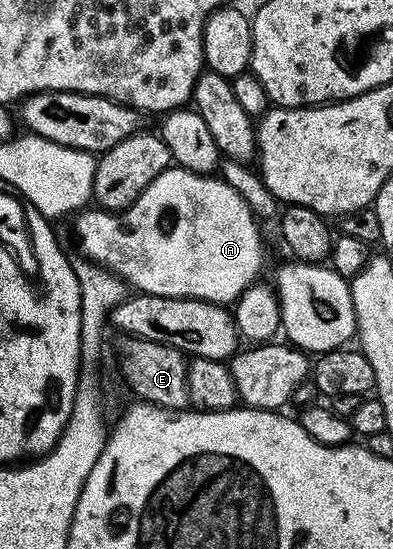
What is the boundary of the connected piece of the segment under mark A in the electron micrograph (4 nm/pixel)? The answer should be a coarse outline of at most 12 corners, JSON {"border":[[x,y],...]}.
{"border":[[170,166],[79,255],[129,289],[235,305],[264,240],[243,194]]}

